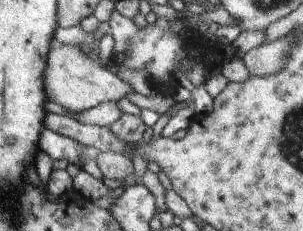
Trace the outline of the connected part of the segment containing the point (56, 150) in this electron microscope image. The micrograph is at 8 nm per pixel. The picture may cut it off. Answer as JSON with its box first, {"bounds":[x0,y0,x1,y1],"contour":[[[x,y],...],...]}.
{"bounds":[39,129,85,166],"contour":[[[45,129],[39,138],[39,150],[45,152],[52,160],[65,160],[68,164],[81,166],[85,147],[76,140],[65,138],[52,130]]]}

